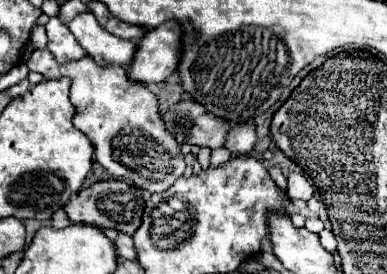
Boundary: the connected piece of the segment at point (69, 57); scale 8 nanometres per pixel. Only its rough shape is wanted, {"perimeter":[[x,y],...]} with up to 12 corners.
{"perimeter":[[58,17],[46,23],[48,51],[58,63],[86,57],[86,49],[60,25]]}

